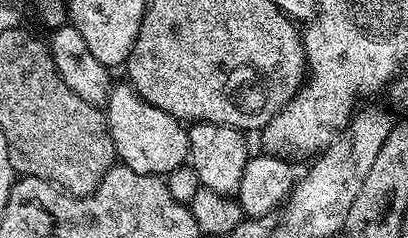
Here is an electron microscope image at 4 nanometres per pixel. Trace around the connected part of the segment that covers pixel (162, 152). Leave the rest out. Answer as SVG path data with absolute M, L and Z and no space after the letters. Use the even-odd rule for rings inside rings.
M115 84L104 106L114 152L121 164L132 167L137 173L165 175L190 160L187 126L178 118L152 107L130 84Z

